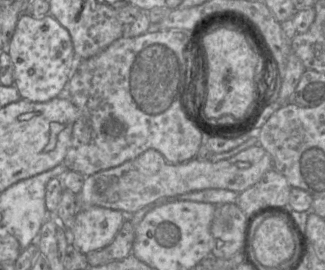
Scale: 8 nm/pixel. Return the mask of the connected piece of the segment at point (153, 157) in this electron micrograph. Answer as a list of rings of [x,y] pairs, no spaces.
[[[259,144],[218,162],[193,158],[171,164],[155,149],[148,149],[138,157],[119,166],[86,176],[78,196],[80,207],[100,206],[133,214],[159,198],[177,196],[203,189],[227,189],[240,193],[254,186],[273,168],[270,154]]]

